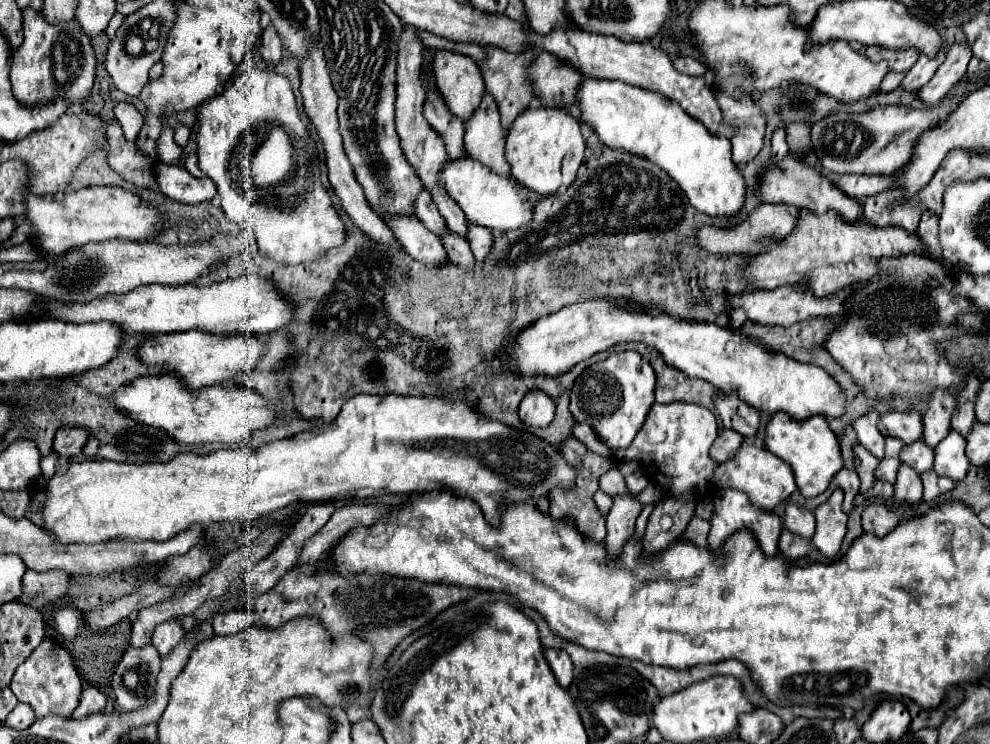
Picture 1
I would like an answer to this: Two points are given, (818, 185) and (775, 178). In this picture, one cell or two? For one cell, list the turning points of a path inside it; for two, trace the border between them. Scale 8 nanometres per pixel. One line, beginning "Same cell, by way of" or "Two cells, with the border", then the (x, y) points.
Same cell, by way of (797, 186)

